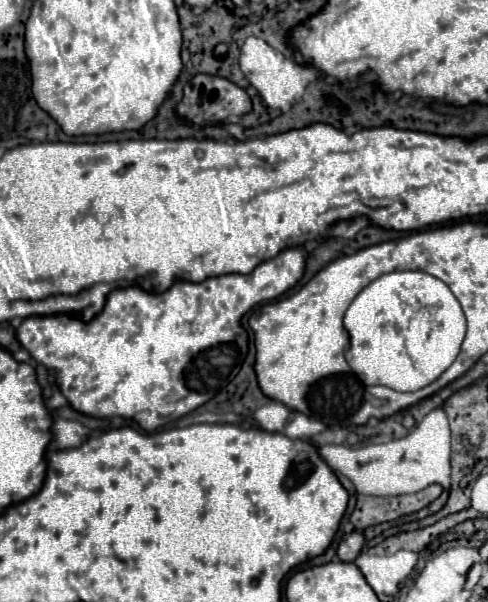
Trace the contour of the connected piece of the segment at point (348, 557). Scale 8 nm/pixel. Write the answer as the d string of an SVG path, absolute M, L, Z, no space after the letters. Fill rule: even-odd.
M350 532L350 534L346 534L346 536L342 538L342 542L338 544L336 554L338 554L338 558L340 558L342 562L352 562L352 560L360 554L362 546L364 546L364 536L362 536L360 532Z

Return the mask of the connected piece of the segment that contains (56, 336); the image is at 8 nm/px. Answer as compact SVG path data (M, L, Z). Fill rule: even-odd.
M282 250L276 258L258 264L250 274L226 274L192 284L178 280L162 294L144 292L138 286L114 290L104 310L90 322L82 324L78 316L34 316L26 318L16 330L16 338L30 356L54 372L58 390L66 396L76 412L94 418L136 418L138 426L152 432L208 402L224 388L240 370L242 356L248 348L248 334L240 326L240 318L256 304L274 300L290 290L304 272L302 250Z

